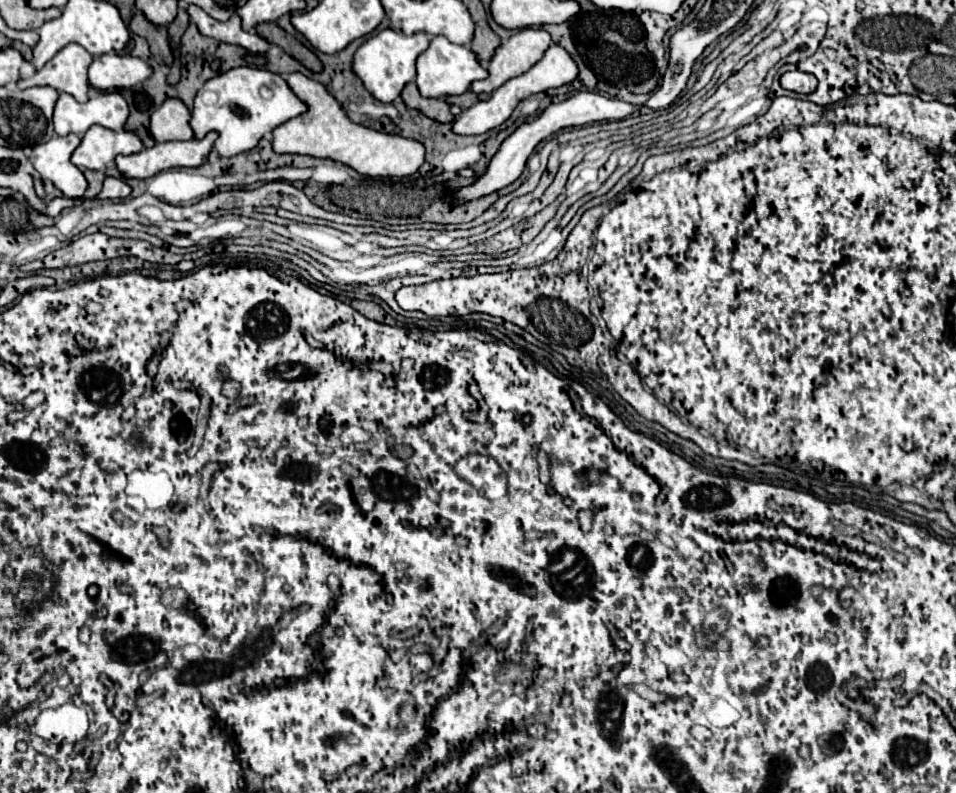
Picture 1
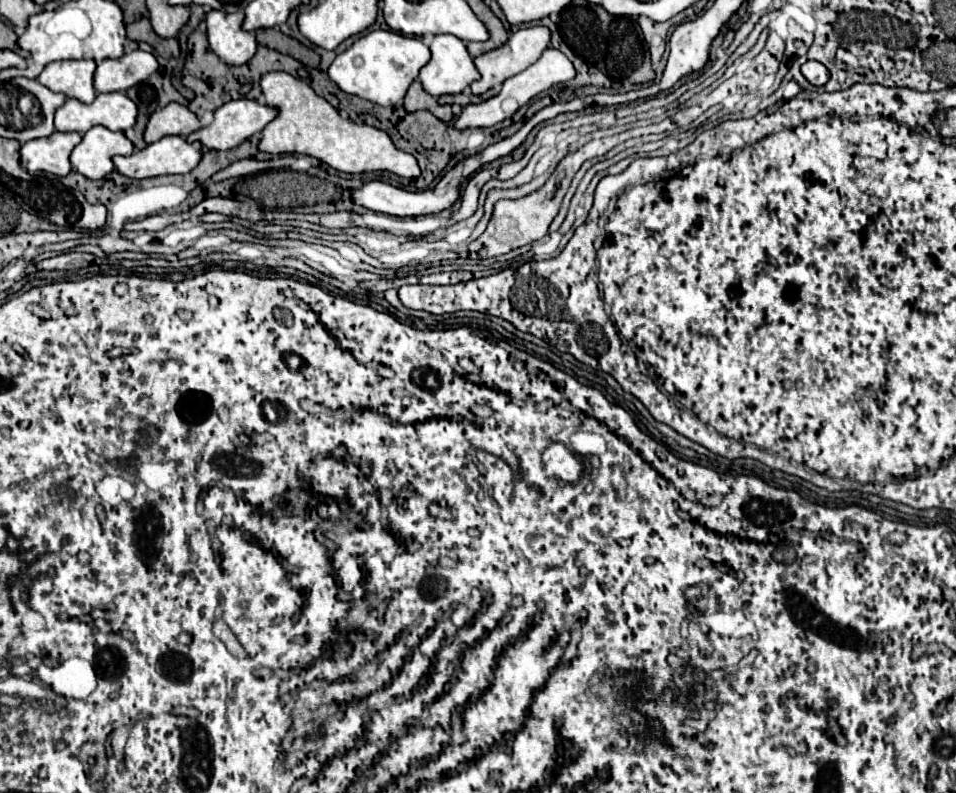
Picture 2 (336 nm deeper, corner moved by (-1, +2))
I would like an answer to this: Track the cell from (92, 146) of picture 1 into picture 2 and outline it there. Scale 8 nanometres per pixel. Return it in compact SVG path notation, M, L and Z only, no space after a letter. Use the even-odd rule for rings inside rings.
M93 127L89 129L85 135L83 135L83 141L73 149L71 153L71 165L73 165L73 171L85 175L87 179L103 179L105 175L109 175L115 167L113 167L113 161L111 157L113 155L131 155L133 153L133 143L121 133L121 131L109 131L107 127Z

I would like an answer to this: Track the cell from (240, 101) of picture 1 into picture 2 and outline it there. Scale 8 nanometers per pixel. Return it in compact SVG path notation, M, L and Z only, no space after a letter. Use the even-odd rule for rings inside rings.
M249 99L229 101L215 111L215 119L211 125L191 133L187 141L189 143L199 141L207 149L215 151L229 151L241 145L253 133L261 131L275 117L277 109L271 109L257 101Z

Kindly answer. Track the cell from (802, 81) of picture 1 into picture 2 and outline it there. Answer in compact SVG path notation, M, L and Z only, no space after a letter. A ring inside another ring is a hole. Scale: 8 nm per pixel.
M807 61L803 67L801 67L805 79L811 83L811 85L825 85L829 81L829 71L823 63L819 61Z

